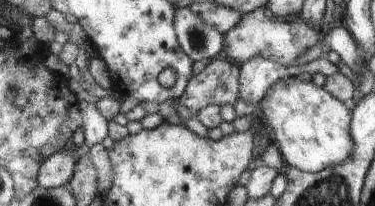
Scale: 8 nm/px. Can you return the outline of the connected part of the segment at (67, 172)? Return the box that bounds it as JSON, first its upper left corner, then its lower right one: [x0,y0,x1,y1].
[38,151,76,188]

